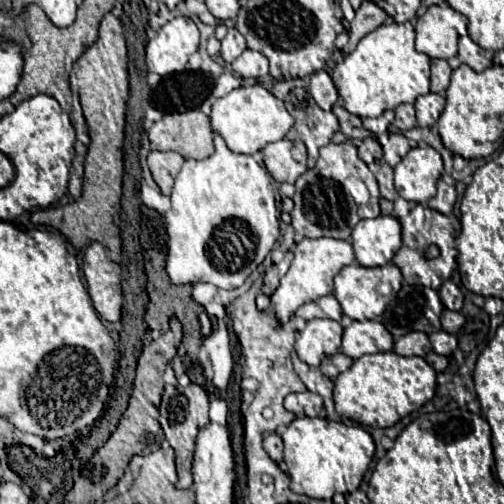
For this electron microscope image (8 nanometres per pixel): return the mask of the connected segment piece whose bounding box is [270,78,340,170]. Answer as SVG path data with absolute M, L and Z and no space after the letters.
M292 78L292 80L278 80L274 82L274 86L270 88L272 94L276 94L284 104L286 104L286 110L288 114L292 114L294 118L294 126L292 130L286 134L288 140L300 140L304 142L306 150L308 150L308 170L312 170L312 166L316 164L316 158L318 158L318 150L326 144L330 144L334 132L340 130L338 126L338 118L332 114L332 112L324 112L316 102L314 98L310 96L308 92L308 86L304 80L300 78Z

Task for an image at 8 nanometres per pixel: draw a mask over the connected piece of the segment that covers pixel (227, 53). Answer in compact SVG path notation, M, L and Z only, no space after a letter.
M230 28L228 34L226 34L226 38L222 40L220 54L222 54L222 58L224 58L226 64L232 64L246 48L248 48L246 46L246 38L236 28Z

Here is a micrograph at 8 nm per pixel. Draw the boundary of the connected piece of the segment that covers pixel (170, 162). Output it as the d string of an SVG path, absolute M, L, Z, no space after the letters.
M152 150L148 154L148 166L150 166L154 182L160 186L162 194L170 196L174 178L180 172L182 164L184 164L184 158L178 152L158 152L158 150Z

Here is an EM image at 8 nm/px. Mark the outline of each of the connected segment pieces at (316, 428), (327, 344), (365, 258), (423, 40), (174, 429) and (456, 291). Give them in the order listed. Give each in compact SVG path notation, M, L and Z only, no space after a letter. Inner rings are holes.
M300 416L286 430L282 430L282 440L290 490L320 500L332 500L338 492L354 492L374 456L374 440L366 430L360 426L344 426L342 422L332 422L326 418Z
M310 320L296 340L296 352L308 366L320 366L322 358L340 352L342 326L334 320Z
M378 216L374 220L360 220L352 230L356 260L366 268L390 264L398 252L400 224L392 216Z
M448 4L430 6L416 22L416 50L430 58L454 58L458 54L458 38L464 32L466 18Z
M164 392L160 410L160 426L164 430L166 440L176 452L176 470L178 470L178 488L190 488L192 486L192 456L194 456L194 440L196 432L202 426L204 420L208 420L208 404L204 392L196 394L196 414L190 412L188 400L182 394Z
M446 280L446 282L440 286L438 294L440 294L440 298L442 298L442 302L444 302L444 306L446 306L448 310L460 310L460 308L462 308L464 296L462 296L460 288L458 288L452 280Z

